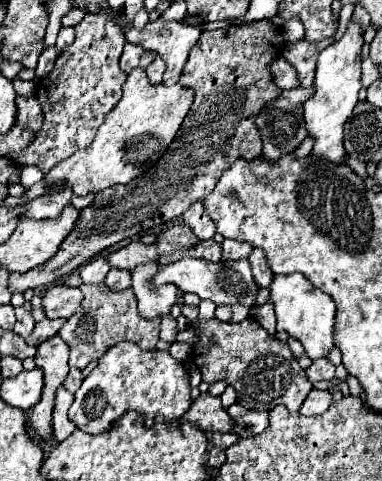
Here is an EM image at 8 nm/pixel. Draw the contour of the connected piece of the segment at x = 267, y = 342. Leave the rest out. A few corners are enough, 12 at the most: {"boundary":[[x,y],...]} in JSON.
{"boundary":[[251,317],[203,321],[193,361],[253,411],[299,411],[313,389]]}

